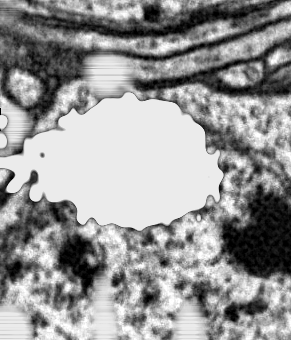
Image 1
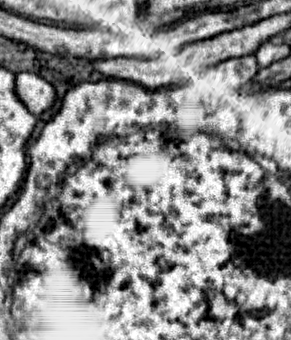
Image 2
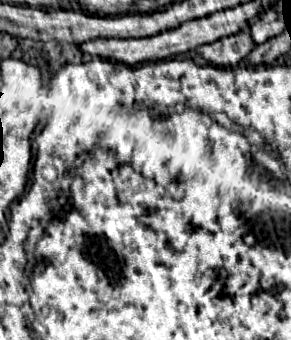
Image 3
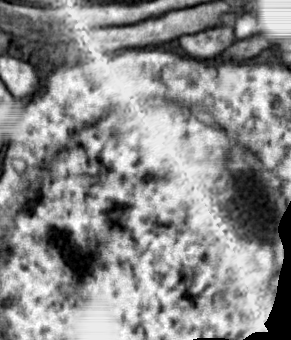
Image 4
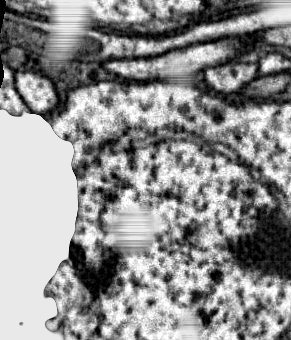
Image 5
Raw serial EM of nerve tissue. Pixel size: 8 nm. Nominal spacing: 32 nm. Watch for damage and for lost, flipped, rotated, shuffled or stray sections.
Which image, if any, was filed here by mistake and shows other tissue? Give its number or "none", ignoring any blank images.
none

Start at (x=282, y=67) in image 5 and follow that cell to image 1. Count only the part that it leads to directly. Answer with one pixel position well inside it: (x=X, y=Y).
(x=286, y=54)

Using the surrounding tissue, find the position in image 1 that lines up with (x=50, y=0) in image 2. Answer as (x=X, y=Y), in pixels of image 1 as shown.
(x=39, y=2)

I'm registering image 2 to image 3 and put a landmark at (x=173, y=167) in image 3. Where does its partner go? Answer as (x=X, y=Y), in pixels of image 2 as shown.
(x=164, y=188)

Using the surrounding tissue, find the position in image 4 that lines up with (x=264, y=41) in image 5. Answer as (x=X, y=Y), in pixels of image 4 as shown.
(x=237, y=7)

